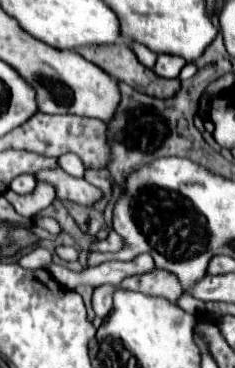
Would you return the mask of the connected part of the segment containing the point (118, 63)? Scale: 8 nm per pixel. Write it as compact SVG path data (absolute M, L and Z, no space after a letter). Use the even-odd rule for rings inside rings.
M113 44L107 48L79 48L79 54L95 66L99 66L101 70L105 70L111 78L127 82L135 90L145 92L147 96L165 100L173 98L181 88L181 82L177 78L167 80L155 76L155 72L145 68L137 60L133 50L123 44Z

